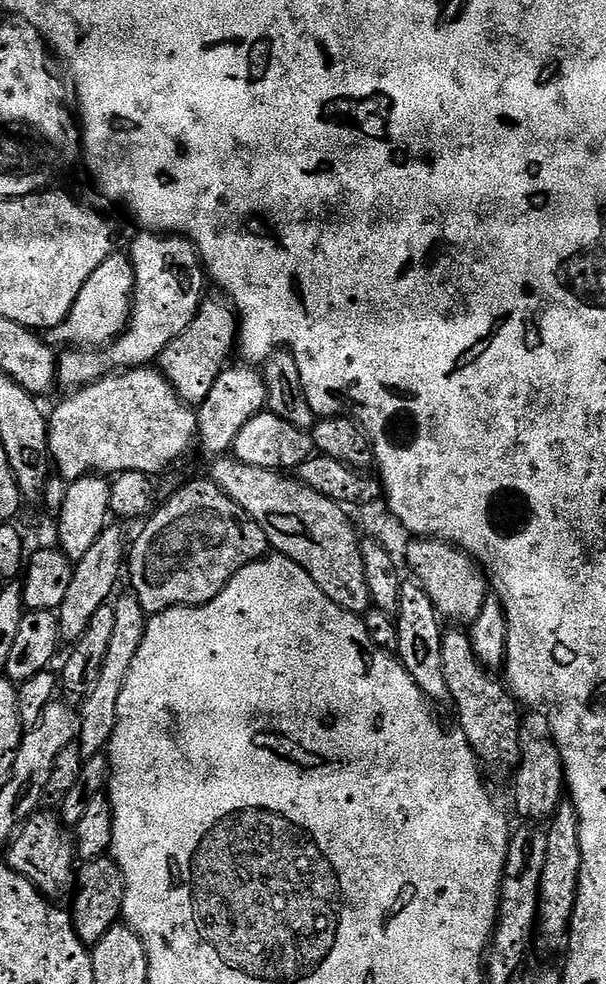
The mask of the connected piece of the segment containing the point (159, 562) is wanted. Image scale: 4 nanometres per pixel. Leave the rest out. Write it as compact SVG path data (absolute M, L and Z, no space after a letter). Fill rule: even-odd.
M210 478L204 480L192 480L189 484L184 484L168 501L161 503L159 507L153 511L152 515L143 521L141 530L130 544L130 551L126 557L126 576L132 579L131 591L134 593L136 600L142 606L145 614L155 614L157 612L165 612L171 608L197 608L199 604L209 604L214 598L218 598L218 594L230 582L230 578L234 578L234 574L238 570L242 570L248 564L253 564L256 560L263 560L269 555L270 545L266 534L262 530L262 526L258 526L258 522L254 522L254 518L250 514L246 514L246 510L242 510L242 506L238 506L238 502L234 502L225 494L224 489L219 488L217 484Z

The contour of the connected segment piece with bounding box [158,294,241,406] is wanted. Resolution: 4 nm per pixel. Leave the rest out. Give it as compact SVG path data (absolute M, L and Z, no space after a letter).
M209 295L200 301L200 309L196 311L196 317L186 326L186 330L162 354L158 357L159 371L163 372L174 390L179 396L193 406L198 406L210 394L214 382L229 367L228 360L238 348L238 337L240 336L240 317L237 316L231 300L223 295Z

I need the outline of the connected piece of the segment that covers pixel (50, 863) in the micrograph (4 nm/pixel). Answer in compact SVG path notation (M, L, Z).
M37 811L12 837L7 845L8 867L26 878L49 901L59 901L59 896L71 897L74 892L74 869L78 864L76 846L63 819L52 812Z

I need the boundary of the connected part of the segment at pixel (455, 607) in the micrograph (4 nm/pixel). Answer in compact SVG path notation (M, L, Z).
M416 538L411 541L413 544L408 548L408 568L411 575L430 594L430 602L434 602L436 612L445 621L453 620L456 626L471 626L482 614L482 606L490 599L490 580L483 567L469 553L435 538Z

